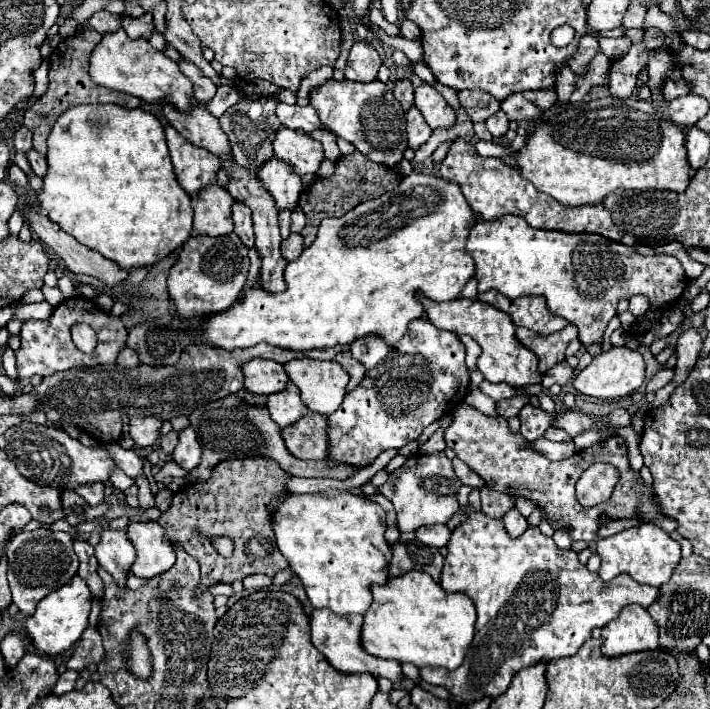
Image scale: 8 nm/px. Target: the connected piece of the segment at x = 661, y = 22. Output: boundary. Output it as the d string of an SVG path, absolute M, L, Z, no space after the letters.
M651 5L647 9L646 19L644 20L644 29L646 30L649 28L657 28L664 33L671 30L679 33L677 22L669 15L661 12L657 5Z

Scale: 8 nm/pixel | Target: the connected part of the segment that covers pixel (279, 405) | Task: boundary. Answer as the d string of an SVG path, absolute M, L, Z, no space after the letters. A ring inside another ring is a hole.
M290 383L286 391L268 395L268 411L270 411L270 417L284 429L286 425L292 425L294 421L298 421L308 411L308 407L302 403L298 387Z

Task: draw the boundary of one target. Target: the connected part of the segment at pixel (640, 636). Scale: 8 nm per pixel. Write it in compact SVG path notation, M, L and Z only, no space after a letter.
M640 605L636 609L626 607L618 619L602 627L602 641L602 653L606 657L658 649L658 627Z

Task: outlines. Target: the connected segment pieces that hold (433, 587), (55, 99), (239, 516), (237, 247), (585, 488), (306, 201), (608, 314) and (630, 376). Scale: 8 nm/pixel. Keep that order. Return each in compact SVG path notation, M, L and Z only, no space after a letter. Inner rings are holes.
M412 571L400 577L390 579L388 585L374 585L372 587L374 601L364 615L362 625L362 647L376 657L382 659L396 659L400 663L412 663L418 669L422 667L444 667L444 669L458 669L466 657L466 649L474 639L474 623L476 623L476 609L474 601L464 593L446 593L440 583L436 583L430 575Z
M86 31L80 35L74 35L66 41L62 41L52 57L50 57L50 83L48 83L48 91L36 99L26 111L24 111L24 125L34 133L34 149L42 155L46 155L46 139L50 135L50 129L54 125L54 121L58 121L58 117L70 109L72 105L82 105L82 103L118 103L124 105L128 109L132 107L140 107L142 99L138 97L130 97L130 95L122 95L118 91L110 91L110 89L102 89L100 85L94 85L94 81L88 75L88 59L92 53L92 47L102 39L100 33L96 31Z
M264 457L230 459L230 461L222 461L222 465L214 467L212 477L206 481L206 485L192 485L184 491L186 495L180 495L180 491L174 495L170 509L166 513L162 513L158 523L164 527L170 541L180 541L182 547L186 549L186 553L190 553L200 563L202 581L200 581L198 593L202 593L204 589L208 589L214 583L232 583L234 579L244 579L246 575L252 575L252 573L264 573L264 575L274 577L280 569L288 567L286 557L282 557L282 553L278 551L276 541L274 541L272 511L282 501L286 501L286 495L290 495L290 491L284 487L290 481L290 477L292 475L288 475L276 461L270 461ZM212 535L228 535L234 539L236 547L234 547L234 555L230 559L220 557L214 551L214 547L210 545Z
M236 233L226 237L190 237L180 251L180 259L170 269L168 293L182 317L202 317L228 309L246 285L250 269L248 249L238 241Z
M596 463L590 469L586 469L576 485L576 497L580 505L584 507L594 507L598 503L604 503L614 485L618 481L618 473L614 467L608 463Z
M354 151L352 155L344 155L342 159L338 159L336 173L330 179L316 179L316 183L300 195L298 205L304 209L306 219L308 219L306 227L302 229L304 243L310 245L316 239L316 229L322 219L342 217L350 209L354 209L358 203L366 199L376 199L382 193L396 189L398 185L400 185L400 177L396 179L390 169L384 169L384 165L374 165L374 161L370 161L368 157L362 157L362 153L358 151Z
M518 215L476 221L470 227L466 249L476 263L478 293L498 289L506 297L544 295L552 313L578 327L584 347L602 339L620 299L646 295L650 307L666 311L680 301L688 283L684 267L672 255L640 255L632 247L596 233L534 229Z
M614 347L608 353L596 355L592 363L574 377L572 383L578 393L592 395L598 399L618 399L618 397L626 397L634 393L636 389L640 389L644 383L644 377L646 377L644 357L638 351L632 351L628 347Z

